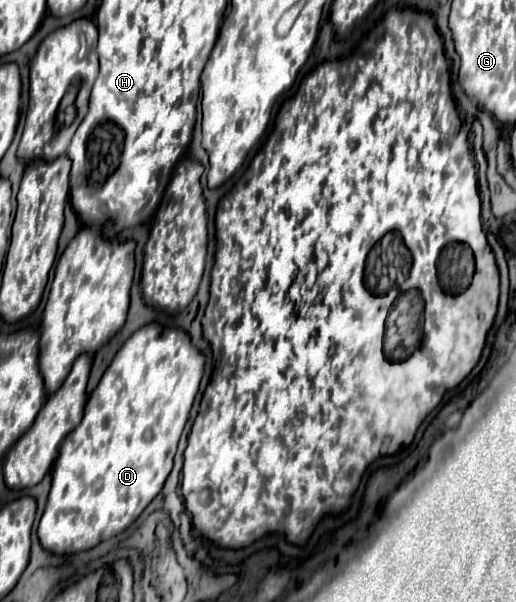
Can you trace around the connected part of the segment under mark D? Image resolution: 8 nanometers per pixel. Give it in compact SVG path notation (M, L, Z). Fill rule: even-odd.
M151 322L127 338L97 388L91 392L81 424L61 442L59 458L53 468L49 500L37 530L43 548L55 554L89 550L133 524L145 506L159 494L173 468L177 440L189 418L203 378L203 368L205 356L191 344L189 334L181 328L165 328Z

